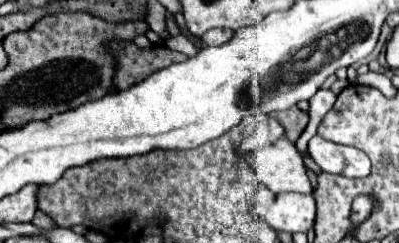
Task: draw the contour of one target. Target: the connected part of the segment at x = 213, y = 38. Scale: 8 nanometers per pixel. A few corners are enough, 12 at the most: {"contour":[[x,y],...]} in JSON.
{"contour":[[213,29],[201,39],[205,45],[223,45],[233,31]]}

